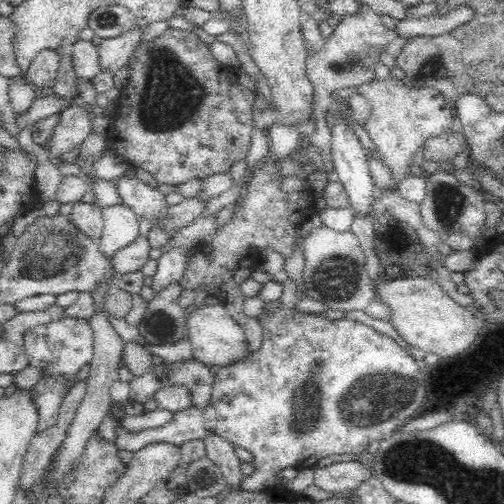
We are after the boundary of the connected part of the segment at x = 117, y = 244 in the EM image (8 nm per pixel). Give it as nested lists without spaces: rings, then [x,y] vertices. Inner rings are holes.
[[[126,204],[104,207],[101,211],[104,226],[97,243],[105,256],[113,256],[139,235],[138,216]]]

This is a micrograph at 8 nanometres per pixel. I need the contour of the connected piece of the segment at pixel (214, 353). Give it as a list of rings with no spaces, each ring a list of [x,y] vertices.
[[[220,302],[218,304],[204,304],[185,316],[187,338],[192,345],[193,358],[207,366],[228,366],[249,356],[244,332],[237,326],[236,321],[230,318],[228,311]]]

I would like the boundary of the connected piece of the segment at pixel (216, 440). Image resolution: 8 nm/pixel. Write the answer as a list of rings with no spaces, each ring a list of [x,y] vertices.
[[[211,430],[200,440],[204,443],[207,457],[222,471],[228,488],[238,490],[244,474],[240,471],[241,460],[234,453],[234,445]]]

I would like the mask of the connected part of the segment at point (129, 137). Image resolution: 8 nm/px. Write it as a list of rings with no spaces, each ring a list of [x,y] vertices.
[[[166,28],[162,36],[157,36],[150,41],[140,38],[140,43],[135,47],[134,53],[130,56],[128,64],[128,82],[121,88],[122,94],[118,98],[119,106],[115,110],[110,126],[106,129],[106,144],[110,150],[121,156],[131,166],[139,166],[142,170],[149,172],[159,184],[180,185],[181,183],[196,179],[204,179],[213,174],[226,173],[227,170],[236,161],[245,158],[250,149],[250,137],[253,126],[253,107],[255,103],[256,92],[230,81],[232,67],[225,66],[218,62],[200,38],[188,31],[182,29]]]

